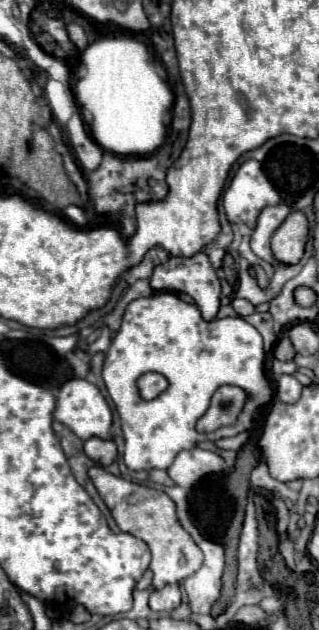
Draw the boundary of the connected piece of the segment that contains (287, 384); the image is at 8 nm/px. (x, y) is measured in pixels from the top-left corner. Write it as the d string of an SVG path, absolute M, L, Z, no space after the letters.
M283 374L275 380L275 398L281 402L287 402L287 404L297 402L301 396L301 390L303 390L303 386L293 376Z

